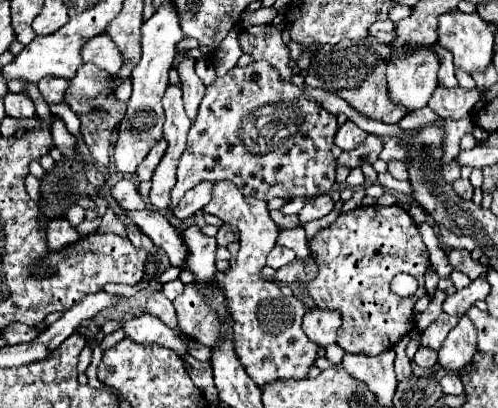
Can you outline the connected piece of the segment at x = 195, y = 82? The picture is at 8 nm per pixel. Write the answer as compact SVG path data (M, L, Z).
M187 57L183 63L177 65L177 71L179 71L181 83L183 83L183 105L185 105L185 113L187 113L187 117L191 121L195 121L199 103L201 103L203 93L205 93L205 85L195 75L195 59Z

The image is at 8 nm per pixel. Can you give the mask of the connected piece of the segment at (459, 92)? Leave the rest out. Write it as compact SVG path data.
M461 87L455 89L435 89L429 107L443 119L463 119L471 113L471 109L475 107L475 103L479 101L481 93L477 89L473 91L465 91Z

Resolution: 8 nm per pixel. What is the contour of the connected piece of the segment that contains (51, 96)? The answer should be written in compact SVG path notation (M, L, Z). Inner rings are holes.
M47 79L47 81L39 81L39 91L45 99L47 105L53 105L53 103L61 103L63 101L63 93L67 89L69 81L67 79Z

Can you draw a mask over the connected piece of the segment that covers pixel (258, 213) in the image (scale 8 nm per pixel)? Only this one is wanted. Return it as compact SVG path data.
M217 181L213 185L213 199L203 207L203 211L223 219L227 225L235 225L241 231L241 249L231 261L229 273L219 273L217 283L225 289L229 301L229 313L235 323L235 353L239 353L247 375L251 375L259 387L275 379L307 377L307 369L315 361L317 349L301 329L305 305L297 297L283 297L281 289L271 281L263 281L261 273L279 235L279 227L271 219L267 203L255 197L245 197L231 181Z

